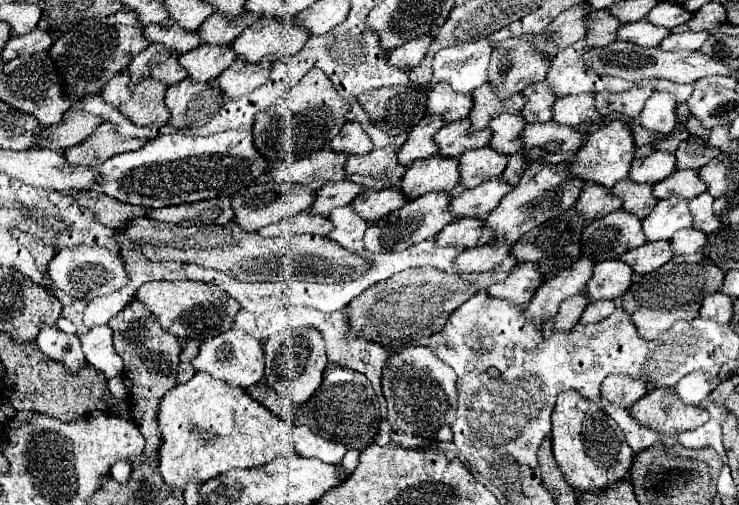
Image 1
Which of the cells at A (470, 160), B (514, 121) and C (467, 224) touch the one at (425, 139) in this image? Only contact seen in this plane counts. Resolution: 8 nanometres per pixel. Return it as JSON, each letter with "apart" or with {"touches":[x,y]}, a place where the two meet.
{"A":"apart","B":"apart","C":"apart"}

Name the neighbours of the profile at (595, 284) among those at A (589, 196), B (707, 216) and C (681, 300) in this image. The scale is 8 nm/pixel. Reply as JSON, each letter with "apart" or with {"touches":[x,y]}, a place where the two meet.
{"A":"apart","B":"apart","C":{"touches":[629,286]}}

